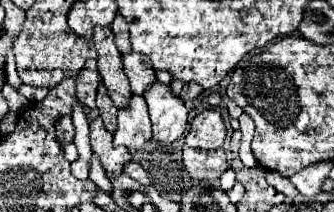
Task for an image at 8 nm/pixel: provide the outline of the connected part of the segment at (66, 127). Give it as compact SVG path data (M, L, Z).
M62 115L56 121L56 141L60 145L68 145L74 141L74 125L72 125L72 117L70 115Z

